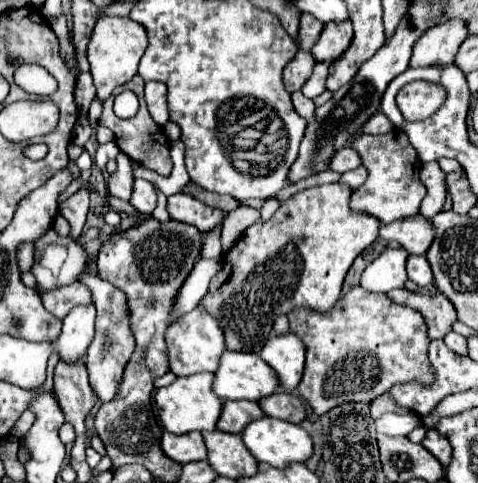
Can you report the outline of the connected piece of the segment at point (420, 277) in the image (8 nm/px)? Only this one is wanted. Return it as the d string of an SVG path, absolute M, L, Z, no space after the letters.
M408 256L408 260L406 260L406 274L420 288L424 288L424 286L428 286L428 284L434 282L430 264L428 264L428 260L424 256Z

